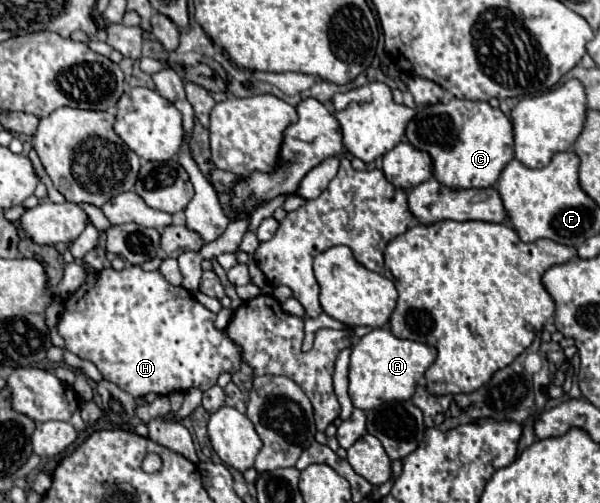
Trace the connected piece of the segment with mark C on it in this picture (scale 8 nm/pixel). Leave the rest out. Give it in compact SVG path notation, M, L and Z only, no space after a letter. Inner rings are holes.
M451 99L449 105L423 107L405 129L405 139L419 151L431 155L431 171L449 189L493 187L503 167L513 159L511 121L489 103Z

